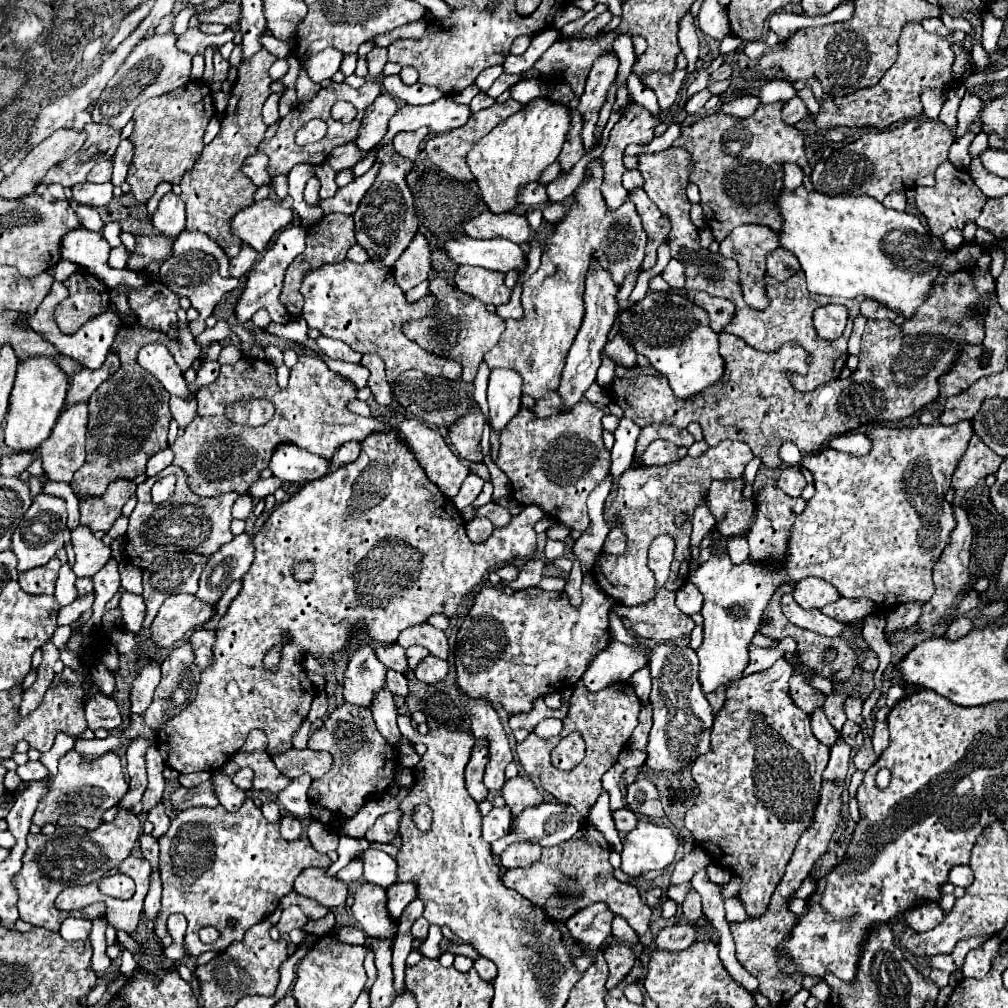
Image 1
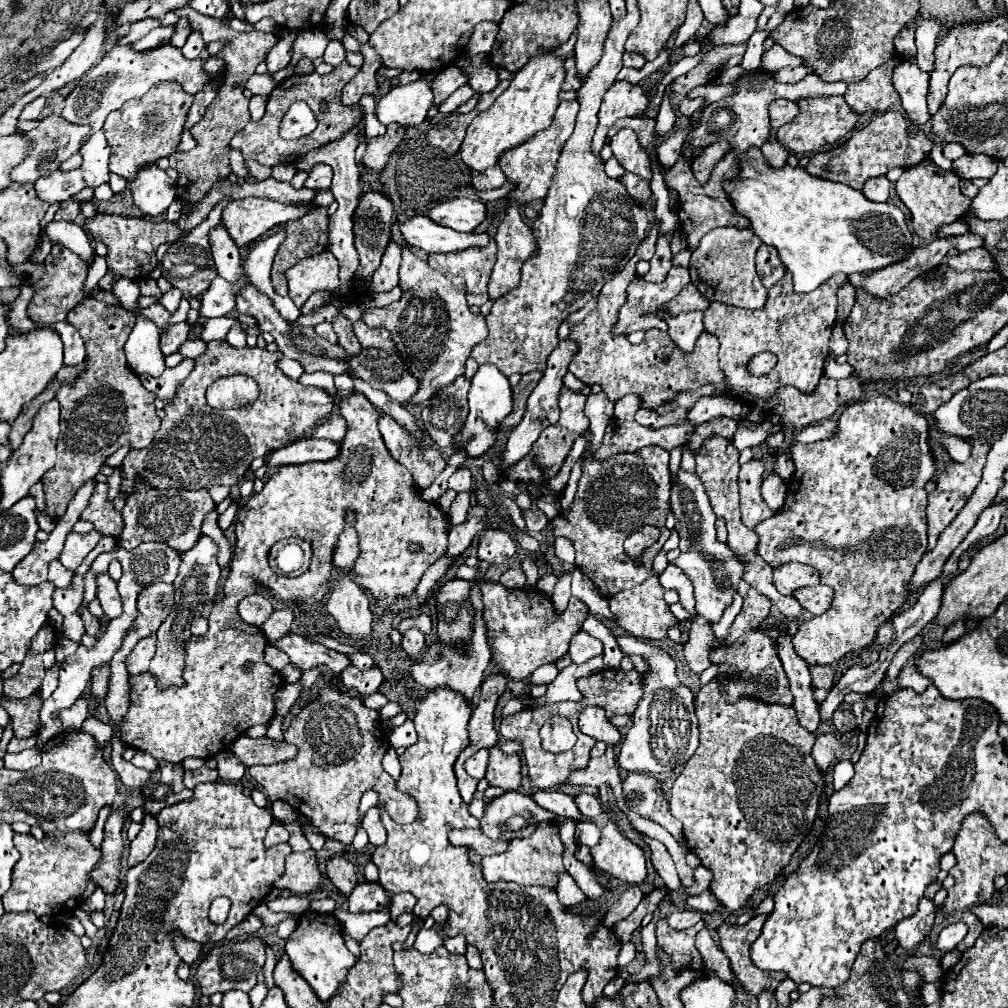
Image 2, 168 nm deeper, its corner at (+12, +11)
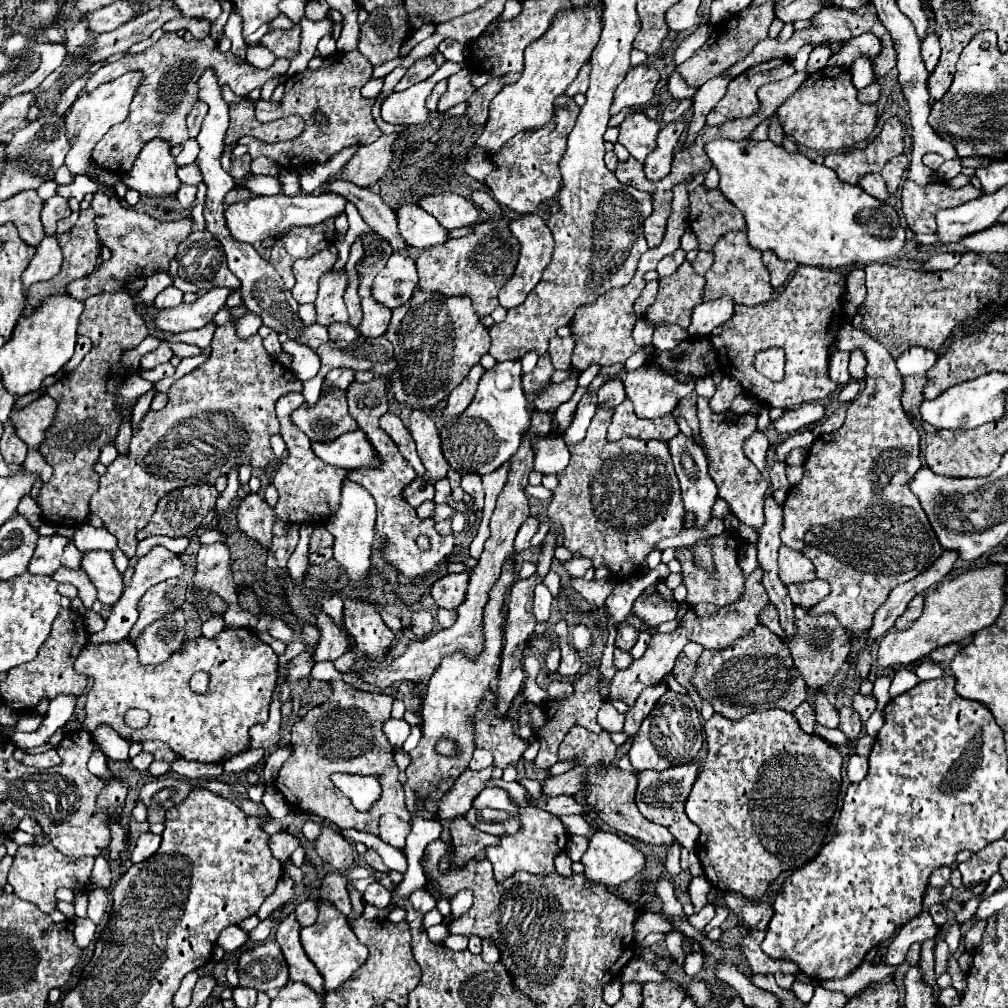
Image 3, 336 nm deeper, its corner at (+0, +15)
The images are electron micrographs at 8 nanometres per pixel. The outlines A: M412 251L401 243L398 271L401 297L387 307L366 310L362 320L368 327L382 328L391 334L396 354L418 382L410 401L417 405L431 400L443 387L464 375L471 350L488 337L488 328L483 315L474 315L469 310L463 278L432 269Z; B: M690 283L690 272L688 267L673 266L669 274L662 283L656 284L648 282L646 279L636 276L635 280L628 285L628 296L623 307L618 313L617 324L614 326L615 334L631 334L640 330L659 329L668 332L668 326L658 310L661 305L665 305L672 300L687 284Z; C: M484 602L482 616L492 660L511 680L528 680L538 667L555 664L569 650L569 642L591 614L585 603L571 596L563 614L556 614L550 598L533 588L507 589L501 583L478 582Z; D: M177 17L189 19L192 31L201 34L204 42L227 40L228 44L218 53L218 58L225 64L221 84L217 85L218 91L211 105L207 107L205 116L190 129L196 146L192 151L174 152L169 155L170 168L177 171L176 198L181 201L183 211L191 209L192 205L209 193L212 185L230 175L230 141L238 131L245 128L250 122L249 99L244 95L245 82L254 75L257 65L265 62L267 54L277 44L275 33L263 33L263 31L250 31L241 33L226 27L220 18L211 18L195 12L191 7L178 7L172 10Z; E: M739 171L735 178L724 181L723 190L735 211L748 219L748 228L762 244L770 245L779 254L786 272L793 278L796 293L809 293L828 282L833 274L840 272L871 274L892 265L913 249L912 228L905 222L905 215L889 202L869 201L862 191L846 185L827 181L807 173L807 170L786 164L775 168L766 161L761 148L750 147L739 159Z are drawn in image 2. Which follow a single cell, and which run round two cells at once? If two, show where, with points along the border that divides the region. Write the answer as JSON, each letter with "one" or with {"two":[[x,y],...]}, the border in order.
{"A":"one","B":"one","C":"one","D":"one","E":"one"}

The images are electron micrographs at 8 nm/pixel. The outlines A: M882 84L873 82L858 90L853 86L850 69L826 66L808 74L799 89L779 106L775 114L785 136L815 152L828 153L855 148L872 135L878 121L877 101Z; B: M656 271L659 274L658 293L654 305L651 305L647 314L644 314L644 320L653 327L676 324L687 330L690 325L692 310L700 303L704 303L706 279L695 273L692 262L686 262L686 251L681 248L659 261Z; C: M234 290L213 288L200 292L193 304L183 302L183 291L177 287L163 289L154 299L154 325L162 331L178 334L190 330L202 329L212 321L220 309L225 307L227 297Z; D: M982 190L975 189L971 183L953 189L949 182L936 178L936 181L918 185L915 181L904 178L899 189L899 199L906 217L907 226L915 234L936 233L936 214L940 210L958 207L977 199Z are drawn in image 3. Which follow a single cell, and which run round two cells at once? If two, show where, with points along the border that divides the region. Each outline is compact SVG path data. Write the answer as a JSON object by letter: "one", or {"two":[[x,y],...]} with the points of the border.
{"A":{"two":[[858,90],[857,99],[860,102],[875,104]]},"B":{"two":[[685,262],[671,274],[659,278]]},"C":{"two":[[184,302],[169,307],[155,311]]},"D":"one"}

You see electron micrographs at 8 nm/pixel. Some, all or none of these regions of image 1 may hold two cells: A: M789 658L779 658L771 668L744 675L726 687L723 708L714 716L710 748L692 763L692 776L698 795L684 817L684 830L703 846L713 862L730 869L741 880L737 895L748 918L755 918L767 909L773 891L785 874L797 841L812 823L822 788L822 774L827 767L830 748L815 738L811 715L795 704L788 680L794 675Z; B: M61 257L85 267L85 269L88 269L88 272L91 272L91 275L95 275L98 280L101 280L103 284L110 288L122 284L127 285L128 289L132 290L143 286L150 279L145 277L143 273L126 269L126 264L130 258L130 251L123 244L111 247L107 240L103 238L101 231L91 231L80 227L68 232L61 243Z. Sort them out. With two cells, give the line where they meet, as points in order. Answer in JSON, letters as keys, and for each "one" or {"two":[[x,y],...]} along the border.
{"A":"one","B":{"two":[[112,247],[107,254],[107,263],[113,268],[125,269]]}}

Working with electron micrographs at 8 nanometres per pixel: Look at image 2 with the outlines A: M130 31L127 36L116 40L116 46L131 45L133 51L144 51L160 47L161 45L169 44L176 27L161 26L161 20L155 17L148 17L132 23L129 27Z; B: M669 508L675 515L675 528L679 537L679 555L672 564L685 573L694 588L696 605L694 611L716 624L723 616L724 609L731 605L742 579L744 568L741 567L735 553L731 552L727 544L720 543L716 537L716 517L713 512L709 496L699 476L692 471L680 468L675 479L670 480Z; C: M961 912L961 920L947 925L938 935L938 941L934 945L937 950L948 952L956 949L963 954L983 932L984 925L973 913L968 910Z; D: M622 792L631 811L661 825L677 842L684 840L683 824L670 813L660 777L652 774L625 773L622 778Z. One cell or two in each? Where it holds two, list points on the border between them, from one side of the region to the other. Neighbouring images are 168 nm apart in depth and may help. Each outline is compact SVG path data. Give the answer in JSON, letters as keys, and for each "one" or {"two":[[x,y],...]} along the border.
{"A":{"two":[[160,26],[155,26],[141,38],[129,44]]},"B":"one","C":{"two":[[961,919],[967,927],[967,932],[955,946],[956,948]]},"D":"one"}

